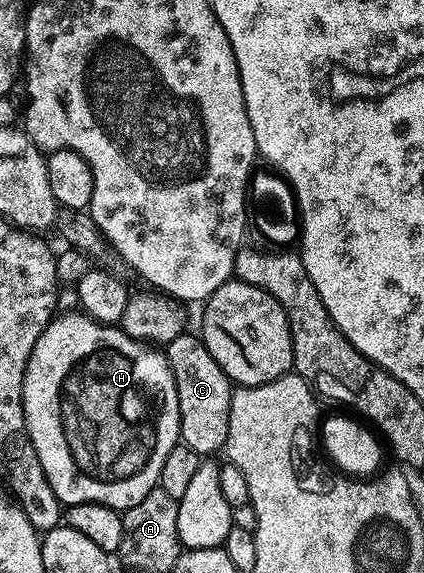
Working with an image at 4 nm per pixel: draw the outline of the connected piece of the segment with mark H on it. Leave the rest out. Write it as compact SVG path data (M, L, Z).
M61 313L49 320L43 329L39 341L35 341L35 349L31 349L31 357L27 361L27 369L23 377L23 413L27 433L31 437L31 445L39 457L39 465L43 465L43 473L62 505L75 503L102 503L114 507L124 513L131 505L139 505L147 493L158 486L163 469L163 461L167 461L167 453L179 442L181 426L179 425L179 393L175 389L175 377L171 373L171 365L165 360L164 350L142 340L131 338L120 326L108 323L97 323L90 315L84 313Z

